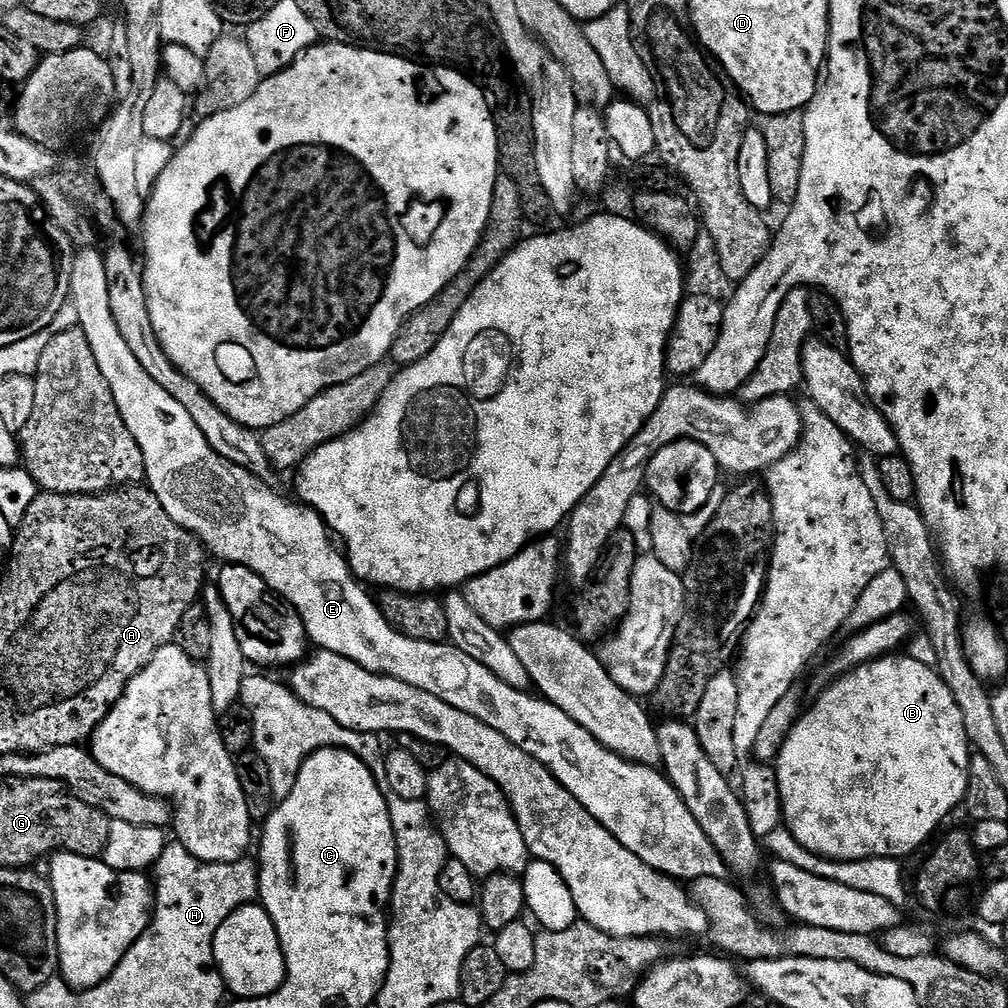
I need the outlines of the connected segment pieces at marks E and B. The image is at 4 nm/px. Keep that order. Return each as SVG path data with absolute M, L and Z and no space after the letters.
M92 246L81 247L84 249L80 253L77 251L70 260L68 287L70 302L76 308L78 327L86 334L86 342L90 342L94 358L98 358L98 370L102 370L102 378L106 378L114 394L114 402L118 402L118 410L122 414L122 422L126 422L126 430L134 434L142 450L147 487L152 489L158 502L162 502L162 510L166 510L166 514L170 514L170 518L174 518L178 526L199 536L215 559L217 556L224 560L220 562L249 568L251 572L259 574L280 599L291 604L299 623L308 632L309 641L317 649L342 654L342 658L350 658L366 670L406 682L418 690L426 690L426 694L442 698L446 706L454 706L454 710L462 710L462 714L470 714L510 738L514 746L526 750L526 754L546 765L554 778L558 778L560 785L611 836L618 838L618 842L622 842L622 846L626 846L630 854L638 854L638 858L642 858L642 862L646 862L646 866L650 866L655 872L663 872L665 876L681 882L695 882L707 876L724 878L729 875L730 869L712 845L711 838L704 833L672 781L659 767L625 760L600 742L594 734L590 734L590 730L570 718L570 714L531 691L523 692L514 686L506 686L506 682L490 674L490 670L486 670L482 662L474 662L470 654L462 654L462 650L455 648L451 642L422 642L418 638L406 638L406 634L394 630L394 626L386 622L379 603L368 593L371 591L356 579L345 557L336 553L325 517L295 499L292 501L279 496L271 488L271 483L218 455L210 442L206 442L202 430L194 426L194 418L186 414L186 406L182 406L178 398L174 398L158 382L154 382L154 378L150 378L150 374L142 368L142 362L138 362L134 350L130 350L126 338L122 336L112 317L110 290L106 290L105 253L88 247Z
M889 654L879 660L872 660L849 672L837 675L836 681L813 702L807 705L806 711L790 730L780 755L774 761L776 781L780 795L778 803L784 807L784 820L792 836L804 848L810 849L816 856L825 856L828 860L868 860L872 856L890 856L905 858L916 852L936 832L936 827L955 810L964 804L964 796L968 792L968 765L971 764L973 753L962 710L950 692L950 686L940 677L935 667L922 665L907 654Z

